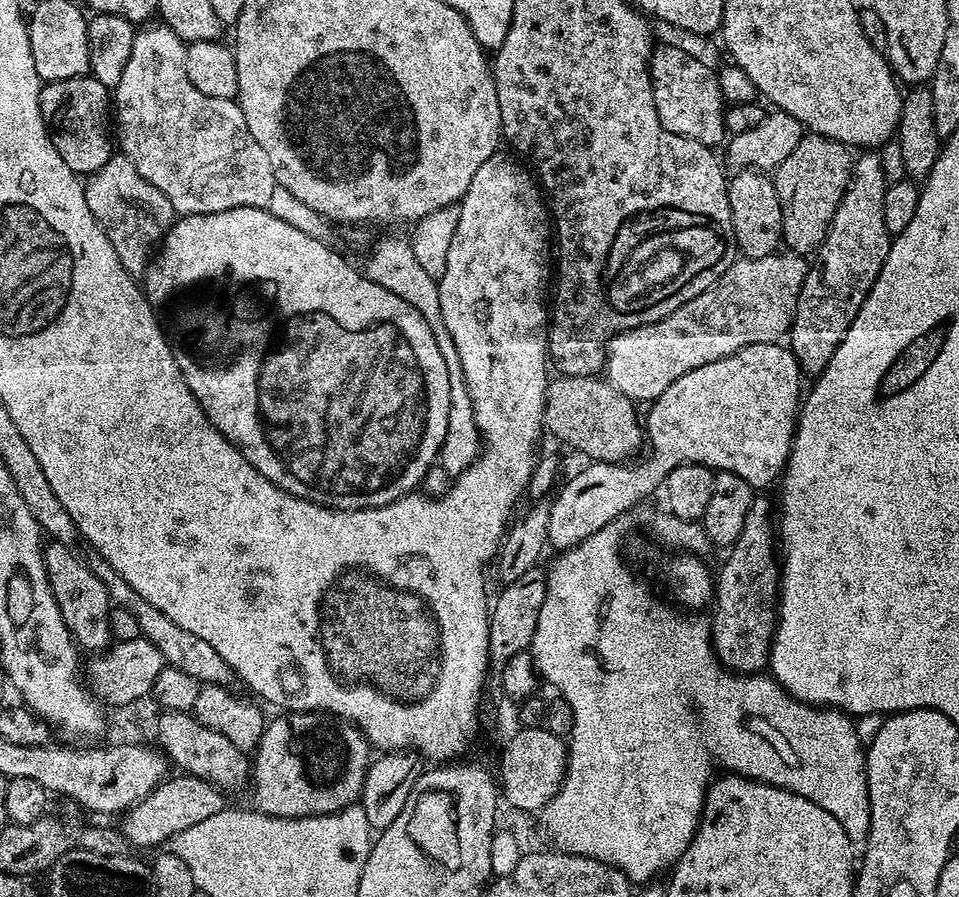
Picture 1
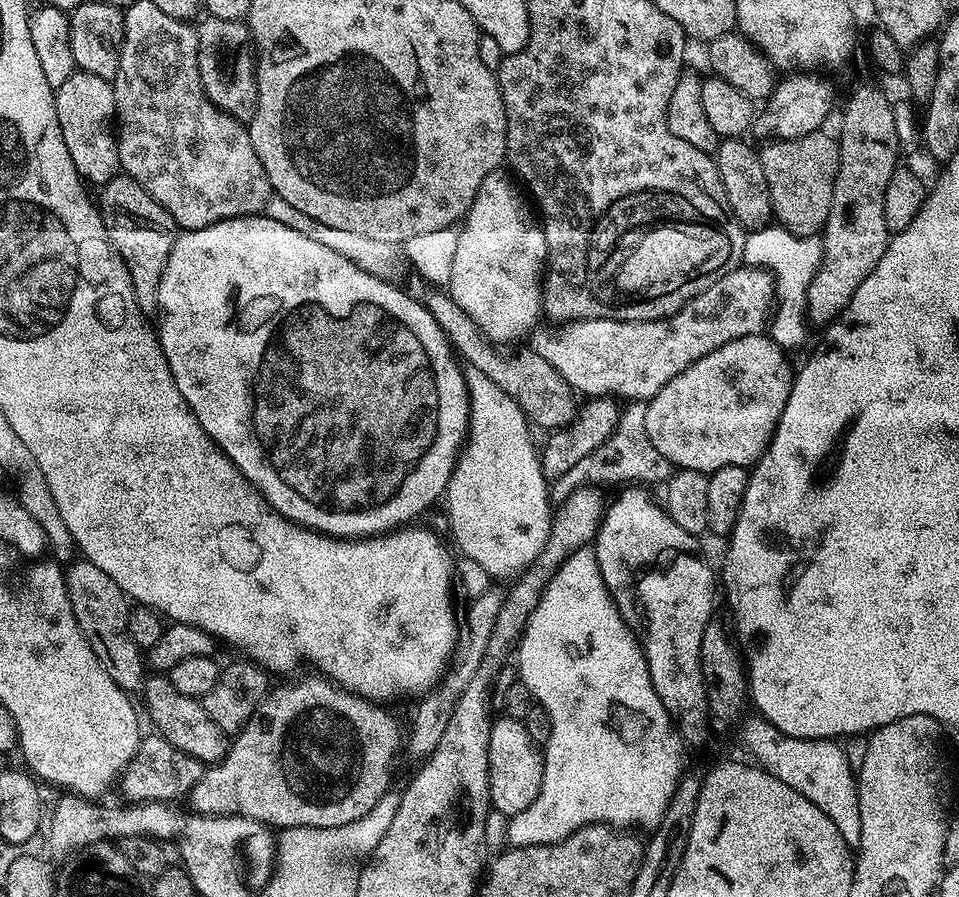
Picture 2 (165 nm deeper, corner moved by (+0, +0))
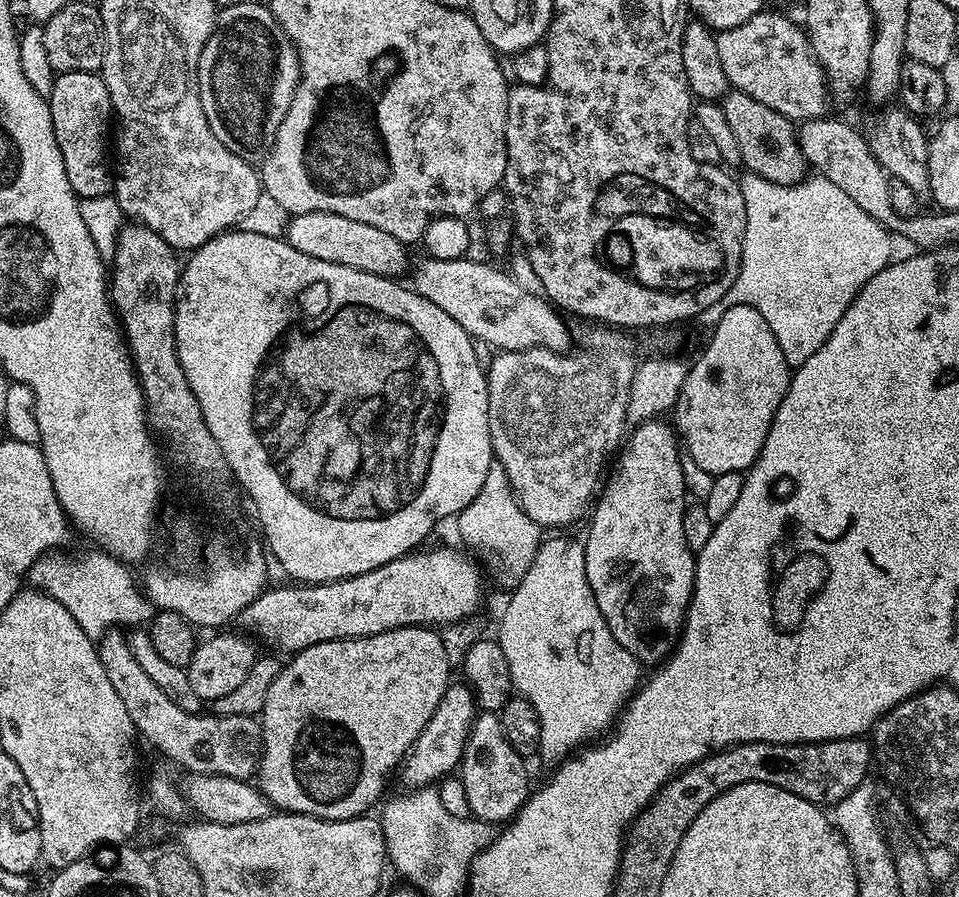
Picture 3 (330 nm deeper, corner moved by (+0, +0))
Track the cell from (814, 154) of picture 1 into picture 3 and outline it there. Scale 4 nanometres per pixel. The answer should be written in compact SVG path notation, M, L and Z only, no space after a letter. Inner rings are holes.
M732 90L724 97L723 101L726 122L734 133L734 139L738 141L740 151L740 164L748 167L747 171L754 176L766 178L766 182L775 184L796 184L805 179L809 171L808 163L796 141L797 129L793 121L770 110L770 106L762 106L750 94Z

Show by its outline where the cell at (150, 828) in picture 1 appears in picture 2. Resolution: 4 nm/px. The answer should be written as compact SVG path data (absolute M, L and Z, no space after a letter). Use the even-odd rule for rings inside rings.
M317 674L318 676L304 676L301 680L296 680L293 684L284 684L281 688L273 687L269 691L268 695L265 696L264 700L254 710L254 714L250 718L250 722L241 732L235 733L234 739L228 745L228 753L225 754L223 760L219 764L211 765L205 771L203 779L200 780L194 793L194 804L195 811L200 812L204 816L245 816L251 820L257 820L263 824L267 824L276 830L283 830L285 828L337 828L338 826L346 826L346 822L354 822L358 818L362 818L362 814L366 814L370 811L375 804L377 804L387 792L393 787L392 784L392 767L396 764L396 755L399 754L400 748L402 752L402 738L400 742L400 724L383 708L383 703L377 702L375 699L369 698L367 695L361 695L356 690L349 690L346 687L341 687L339 683L333 682L332 680L325 678L323 675Z

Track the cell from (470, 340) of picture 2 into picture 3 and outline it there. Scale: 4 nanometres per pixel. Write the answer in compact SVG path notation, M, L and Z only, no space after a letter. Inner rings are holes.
M311 212L292 216L287 223L286 239L290 246L294 246L294 250L302 250L302 254L310 254L310 258L322 258L322 262L350 266L375 276L400 278L410 268L409 249L398 238L394 238L394 234L386 234L386 230L370 226L370 222L354 222L354 218L342 218L342 214Z

